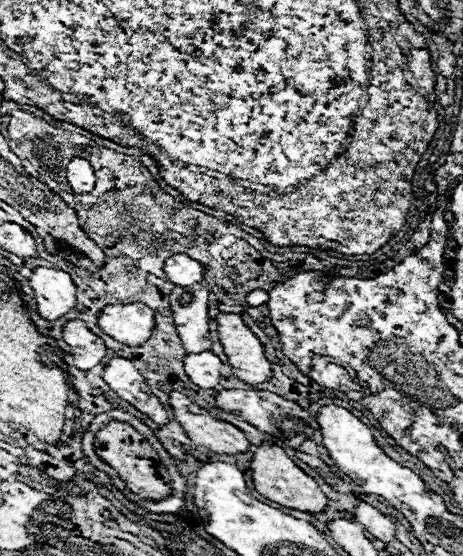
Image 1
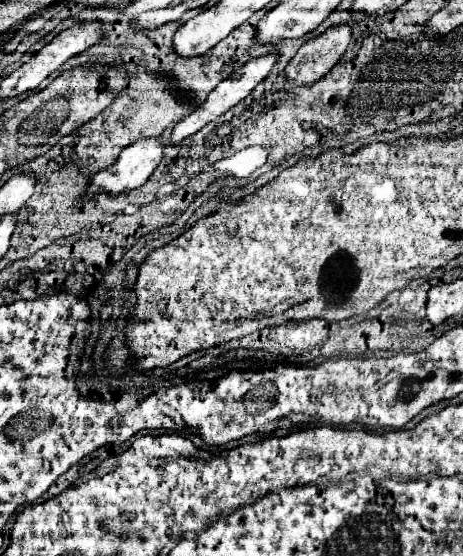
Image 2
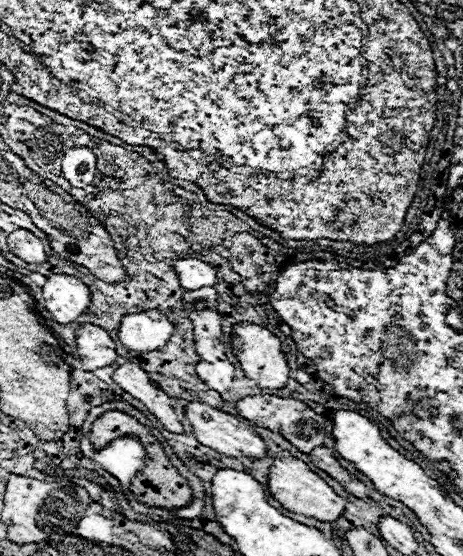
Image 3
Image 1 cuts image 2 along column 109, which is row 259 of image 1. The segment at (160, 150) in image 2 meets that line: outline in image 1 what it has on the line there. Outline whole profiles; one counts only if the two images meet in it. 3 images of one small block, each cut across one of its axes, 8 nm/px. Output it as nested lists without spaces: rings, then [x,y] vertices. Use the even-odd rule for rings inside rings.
[[[174,254],[172,258],[168,258],[164,262],[164,272],[168,276],[168,282],[180,286],[204,280],[204,266],[186,254]]]

